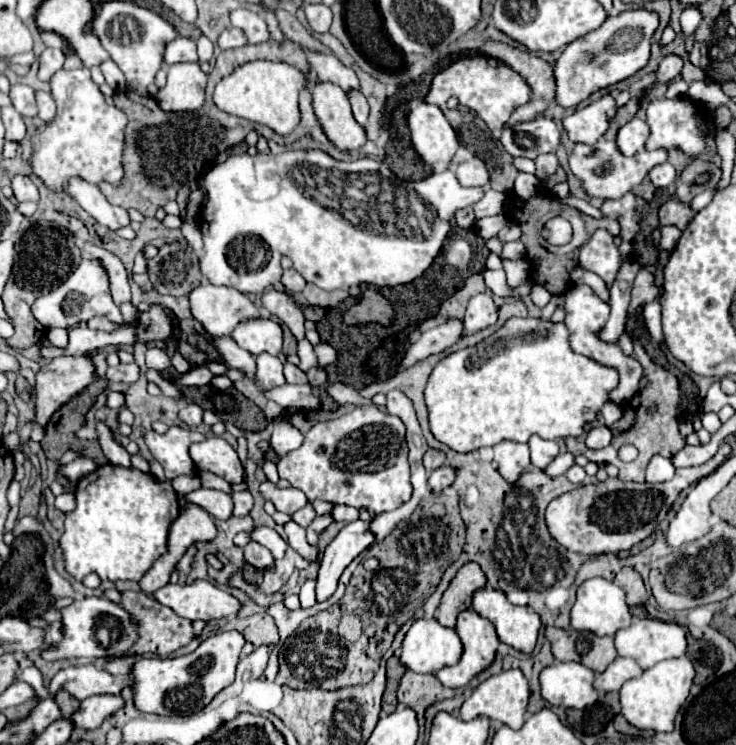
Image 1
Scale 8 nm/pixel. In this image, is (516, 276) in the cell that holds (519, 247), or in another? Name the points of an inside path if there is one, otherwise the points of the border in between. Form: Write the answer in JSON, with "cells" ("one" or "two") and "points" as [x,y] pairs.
{"cells":"two","points":[[502,257],[504,259],[509,259],[512,261],[517,261],[518,259],[526,257]]}

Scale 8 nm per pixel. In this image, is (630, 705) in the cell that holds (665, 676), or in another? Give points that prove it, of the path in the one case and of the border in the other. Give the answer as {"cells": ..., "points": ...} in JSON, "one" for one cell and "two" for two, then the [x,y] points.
{"cells":"one","points":[[638,702]]}

